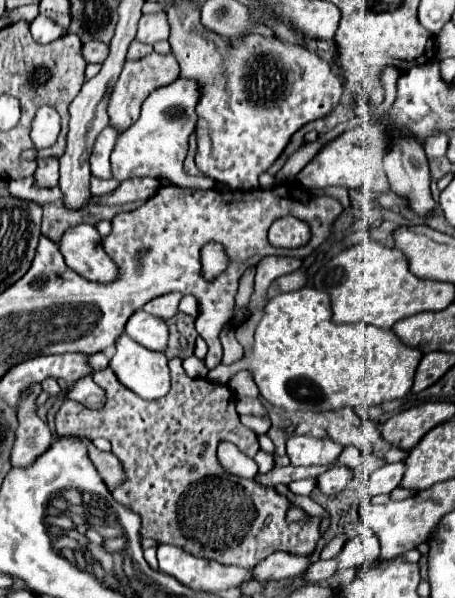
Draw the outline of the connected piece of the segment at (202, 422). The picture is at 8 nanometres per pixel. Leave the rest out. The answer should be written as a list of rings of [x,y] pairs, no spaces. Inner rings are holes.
[[[170,359],[170,391],[156,399],[144,401],[136,393],[130,393],[114,375],[110,367],[94,373],[94,381],[102,385],[106,391],[106,405],[102,409],[88,409],[78,401],[66,399],[56,415],[56,433],[62,435],[80,435],[86,439],[104,437],[112,445],[112,453],[122,461],[126,469],[126,483],[114,489],[114,499],[138,513],[142,519],[140,535],[150,537],[158,543],[172,543],[202,559],[216,559],[224,565],[238,565],[244,569],[254,567],[266,555],[276,551],[284,551],[290,555],[310,555],[316,549],[320,539],[318,519],[308,517],[300,523],[286,521],[286,511],[290,507],[288,499],[282,497],[276,489],[258,487],[258,483],[250,479],[238,479],[234,475],[226,475],[216,461],[216,445],[226,439],[238,445],[238,449],[254,457],[258,453],[258,437],[254,431],[244,427],[238,421],[238,413],[234,409],[234,393],[226,385],[216,385],[208,379],[190,379],[182,371],[182,359]]]

